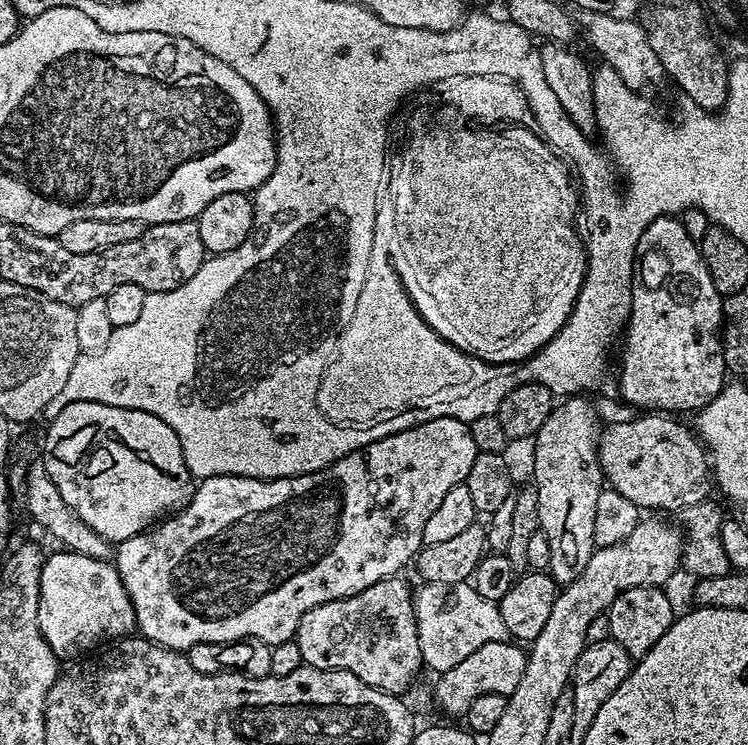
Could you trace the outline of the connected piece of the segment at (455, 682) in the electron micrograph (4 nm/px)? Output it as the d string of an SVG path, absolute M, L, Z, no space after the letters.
M511 639L486 642L478 646L478 650L470 654L470 658L462 658L458 666L450 666L450 670L435 677L436 704L442 711L449 712L452 716L463 717L470 702L474 702L474 698L482 698L482 694L512 696L514 690L518 690L518 682L522 682L522 674L526 674L527 661L527 651Z

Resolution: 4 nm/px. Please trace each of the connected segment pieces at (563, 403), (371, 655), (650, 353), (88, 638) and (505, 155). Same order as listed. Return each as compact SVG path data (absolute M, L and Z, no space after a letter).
M577 394L561 399L555 405L550 414L550 418L546 418L546 422L542 422L542 430L538 430L534 437L534 445L536 449L532 452L532 476L534 487L538 494L538 518L540 519L540 531L546 534L546 538L550 542L550 562L547 571L556 579L557 585L563 586L574 582L574 578L578 578L578 574L582 574L582 570L586 570L586 562L590 562L593 552L596 551L596 543L594 542L594 510L598 510L598 494L605 487L606 481L604 471L600 468L600 454L598 451L598 437L602 431L602 424L596 421L596 408L587 400L587 395Z
M399 575L388 576L382 582L374 582L374 586L366 586L353 596L338 598L334 602L326 602L322 606L314 606L298 622L295 634L298 650L302 650L304 664L309 668L333 668L354 674L362 678L370 686L383 692L404 694L412 684L412 679L419 674L424 664L422 650L418 642L418 626L414 614L413 589Z
M663 216L650 222L650 226L646 226L636 247L636 258L632 282L632 313L628 315L626 325L628 333L624 336L624 353L620 356L620 392L624 395L626 403L640 408L636 410L651 410L656 414L680 414L676 412L695 414L707 406L723 390L726 383L724 349L722 347L722 297L718 294L718 290L714 290L714 282L710 282L710 270L706 270L706 262L700 253L699 243L692 240L690 234L686 234L683 219L676 216Z
M56 550L53 556L49 555L45 559L40 578L40 597L38 598L38 630L50 646L50 650L54 650L56 657L72 656L68 658L76 658L81 654L91 653L97 646L115 642L129 635L135 628L134 608L126 594L126 586L122 586L115 563L86 558L82 554L67 550Z
M442 126L425 128L422 134L418 134L412 148L403 148L399 153L400 165L397 166L396 173L391 173L386 184L387 192L397 196L399 255L396 273L404 275L408 288L412 288L412 296L416 296L416 304L424 308L428 324L442 339L448 340L467 355L483 358L489 365L512 366L517 361L523 362L533 356L543 344L550 342L550 338L558 334L560 325L572 313L584 281L586 244L578 231L578 192L574 187L573 177L555 155L528 156L535 150L536 140L538 144L537 133L521 131L516 126L497 130L493 136L459 136L450 134L450 130Z

